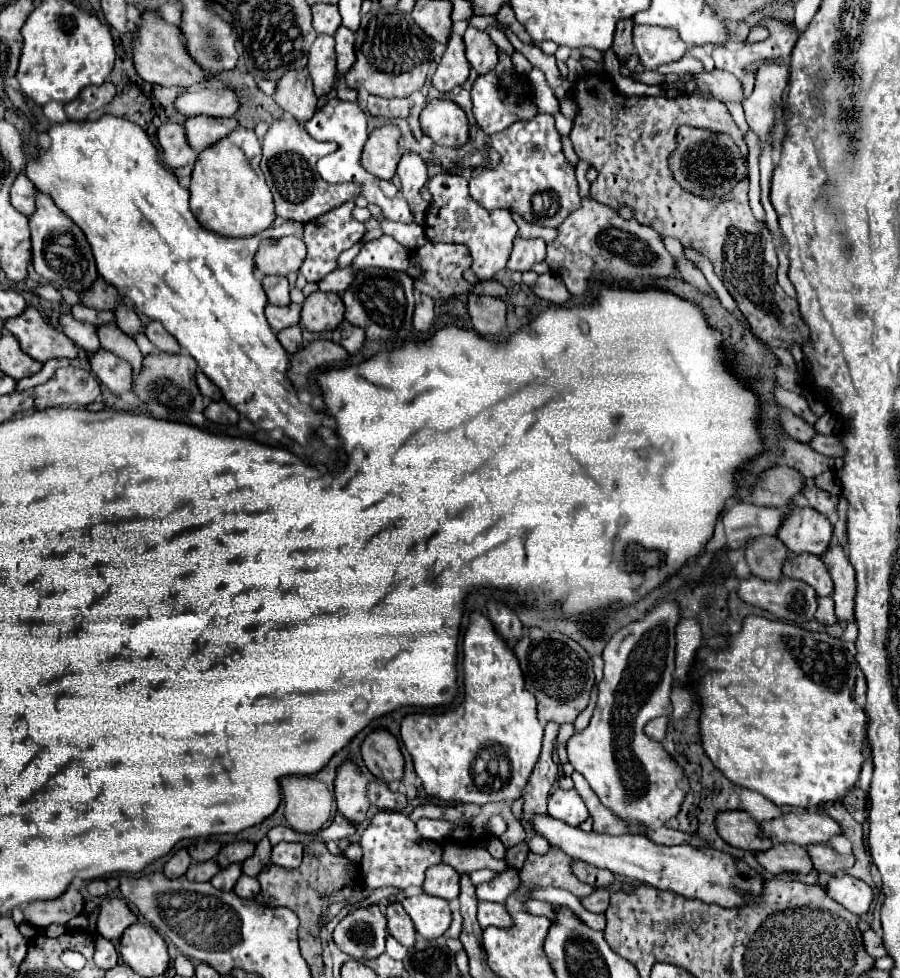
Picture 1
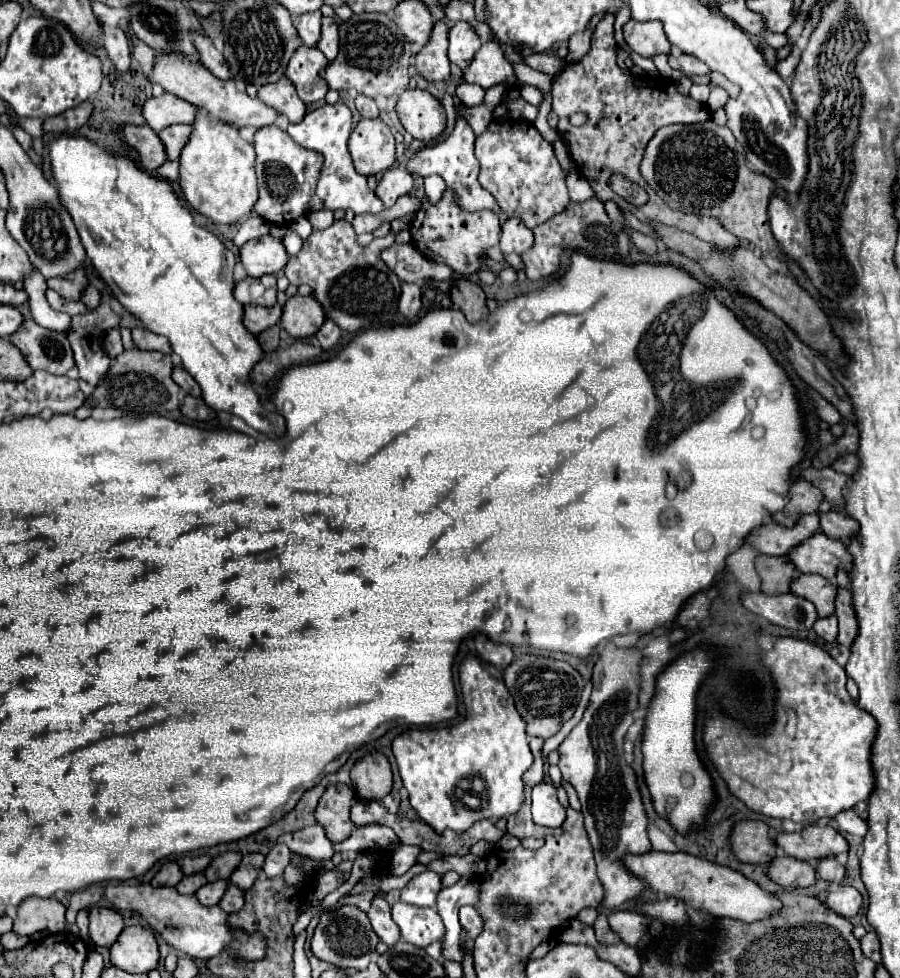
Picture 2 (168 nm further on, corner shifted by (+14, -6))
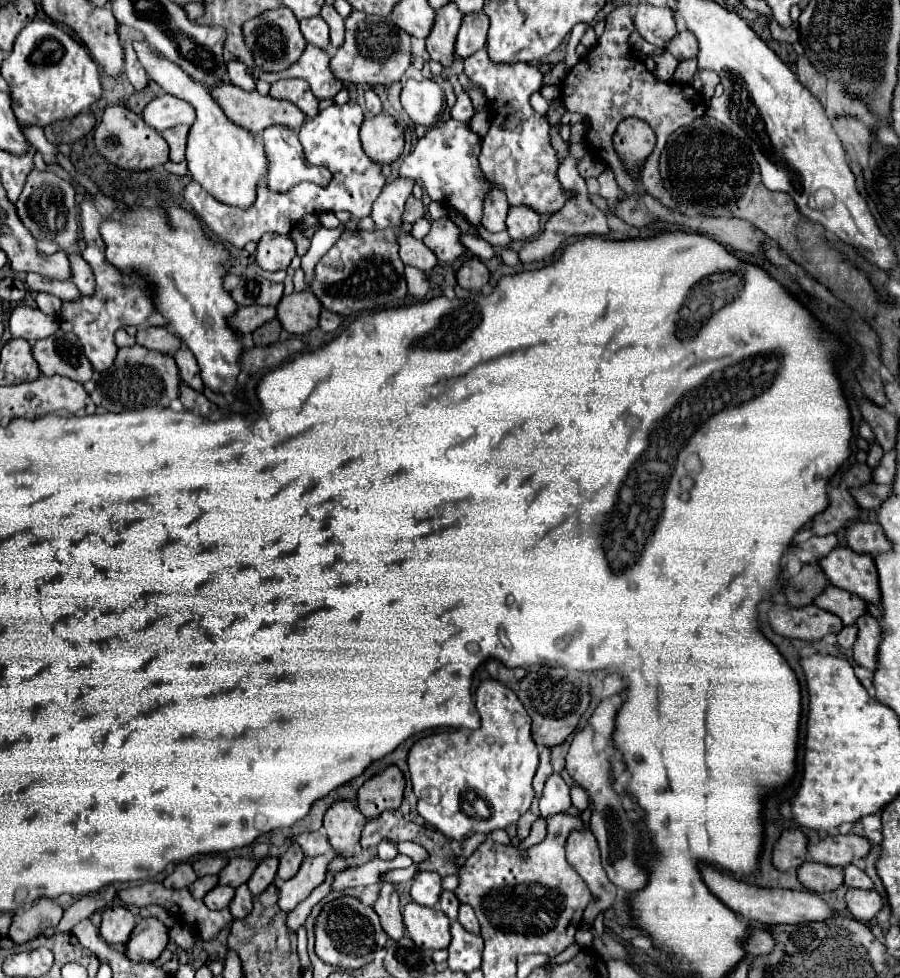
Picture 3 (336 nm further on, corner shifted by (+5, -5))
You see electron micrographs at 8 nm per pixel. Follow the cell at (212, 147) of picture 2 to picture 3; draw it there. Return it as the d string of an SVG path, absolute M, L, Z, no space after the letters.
M139 41L133 43L141 65L145 67L147 75L159 83L167 93L191 103L195 107L197 119L191 125L189 139L187 139L187 165L193 181L197 181L213 199L219 203L249 209L255 203L257 185L261 179L267 177L269 161L265 155L263 145L243 127L235 125L225 117L221 107L211 99L207 87L193 81L185 71L181 71L175 63L157 57L151 53L149 47L141 45Z

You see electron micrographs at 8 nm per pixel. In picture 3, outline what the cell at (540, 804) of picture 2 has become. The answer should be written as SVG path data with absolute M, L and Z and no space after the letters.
M553 773L543 789L543 795L539 799L541 807L541 817L551 817L557 813L563 813L571 807L571 797L569 797L569 787L561 779L561 775Z

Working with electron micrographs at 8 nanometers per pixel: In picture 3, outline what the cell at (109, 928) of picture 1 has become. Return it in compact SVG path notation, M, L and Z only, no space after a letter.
M115 905L107 907L103 911L103 923L101 923L101 937L109 945L123 945L127 943L131 931L135 927L135 917L129 909Z

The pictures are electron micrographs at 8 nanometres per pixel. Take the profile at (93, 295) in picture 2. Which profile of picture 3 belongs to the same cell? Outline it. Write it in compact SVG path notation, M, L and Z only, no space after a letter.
M69 255L71 259L71 267L73 267L73 283L77 285L77 289L83 295L93 295L95 293L95 279L93 279L93 271L91 267L83 261L81 255Z

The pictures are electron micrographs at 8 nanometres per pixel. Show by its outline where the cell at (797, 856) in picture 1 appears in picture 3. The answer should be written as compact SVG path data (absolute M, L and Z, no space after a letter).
M805 861L797 869L797 879L813 893L835 891L843 883L843 869L813 863L813 861Z

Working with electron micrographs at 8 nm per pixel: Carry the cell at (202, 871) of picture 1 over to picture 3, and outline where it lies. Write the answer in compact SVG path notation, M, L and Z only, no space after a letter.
M207 875L207 877L199 877L193 885L189 885L189 891L191 895L195 895L195 899L203 899L205 893L209 893L215 885L217 885L217 875Z

